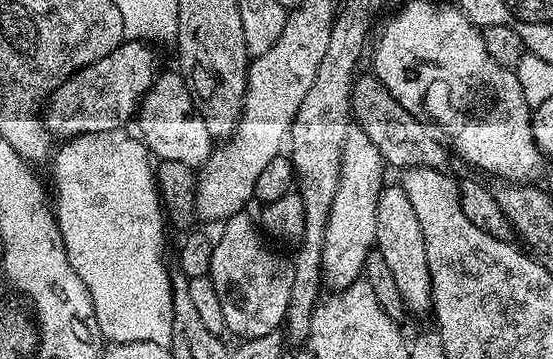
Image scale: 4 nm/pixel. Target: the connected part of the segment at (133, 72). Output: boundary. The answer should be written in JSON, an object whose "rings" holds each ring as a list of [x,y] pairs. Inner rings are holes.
{"rings":[[[125,39],[110,55],[76,70],[57,87],[43,110],[44,128],[53,138],[75,139],[87,133],[115,133],[137,116],[140,102],[158,76],[151,44]]]}

